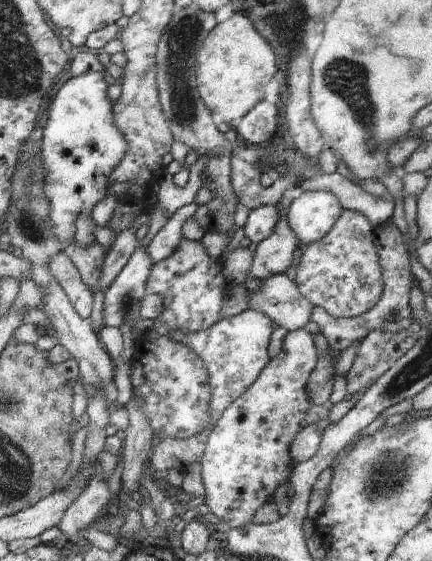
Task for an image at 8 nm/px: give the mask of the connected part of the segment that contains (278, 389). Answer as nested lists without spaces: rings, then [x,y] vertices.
[[[303,328],[288,331],[283,338],[281,349],[271,358],[267,368],[261,372],[259,379],[245,392],[241,398],[234,401],[229,409],[222,414],[217,427],[209,436],[203,464],[203,483],[205,484],[205,503],[210,512],[215,514],[226,530],[245,527],[253,524],[257,511],[273,498],[276,489],[287,477],[287,467],[291,467],[287,447],[301,429],[303,415],[309,407],[309,399],[303,393],[305,379],[311,375],[315,365],[315,351],[311,337]]]

